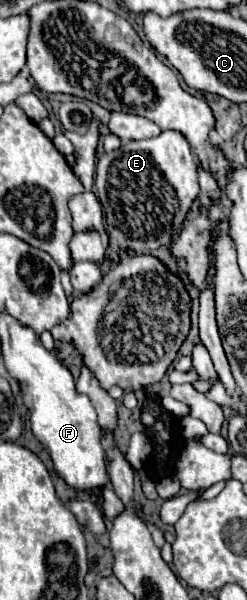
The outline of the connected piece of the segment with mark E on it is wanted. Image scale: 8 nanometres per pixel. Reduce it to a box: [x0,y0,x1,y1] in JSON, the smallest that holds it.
[94,130,200,260]

